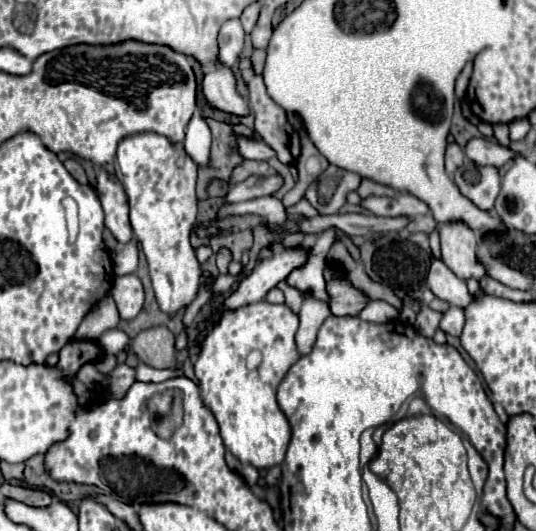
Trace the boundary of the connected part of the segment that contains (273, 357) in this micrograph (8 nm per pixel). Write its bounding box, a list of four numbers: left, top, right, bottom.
[194,301,300,469]

